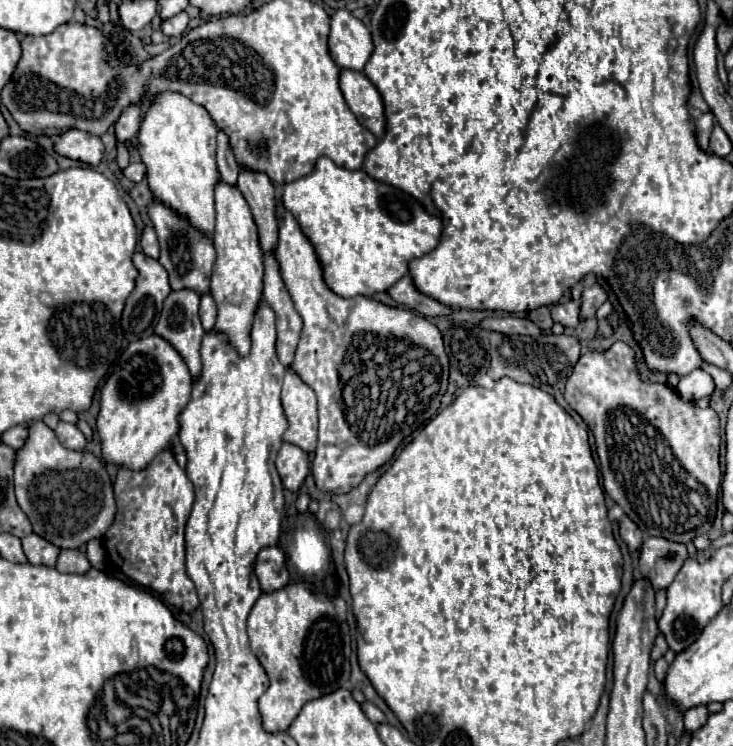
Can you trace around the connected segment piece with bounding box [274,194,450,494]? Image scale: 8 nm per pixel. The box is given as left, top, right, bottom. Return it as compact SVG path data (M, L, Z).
M276 196L276 220L278 220L278 242L274 246L274 258L280 266L280 274L282 280L290 292L290 298L294 302L294 308L298 310L298 314L304 320L304 328L302 328L302 338L298 344L298 352L294 362L290 364L290 368L294 368L300 378L316 392L318 396L318 416L320 416L320 428L318 428L318 448L314 452L314 460L312 460L312 474L316 480L316 486L324 492L350 492L354 486L358 486L366 474L374 472L376 468L384 466L396 452L396 448L418 428L422 428L430 418L436 416L438 408L440 408L440 400L448 388L448 356L446 356L446 348L444 348L444 340L442 340L442 332L428 322L426 318L406 310L406 308L394 308L394 306L386 306L378 300L372 300L368 296L354 296L354 298L342 298L338 294L334 294L328 284L322 280L322 266L318 264L318 256L314 256L314 246L310 244L310 240L306 240L304 232L298 228L298 222L294 220L294 216L290 212L286 212L286 208L282 208L282 196Z

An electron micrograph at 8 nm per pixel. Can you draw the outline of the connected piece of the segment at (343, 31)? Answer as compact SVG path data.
M338 10L332 16L328 48L338 68L364 70L372 56L372 34L362 20L354 18L348 10Z

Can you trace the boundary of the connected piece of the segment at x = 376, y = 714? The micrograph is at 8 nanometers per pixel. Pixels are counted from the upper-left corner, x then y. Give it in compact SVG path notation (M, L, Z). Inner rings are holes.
M364 702L364 704L362 704L362 710L364 710L364 714L366 714L374 724L384 722L384 714L382 714L382 710L376 708L372 702Z

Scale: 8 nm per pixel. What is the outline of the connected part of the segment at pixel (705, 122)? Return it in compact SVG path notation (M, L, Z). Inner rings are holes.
M706 112L696 120L696 136L698 136L698 144L702 150L708 148L708 138L710 138L710 132L714 128L714 122L716 120L714 120L712 112Z

